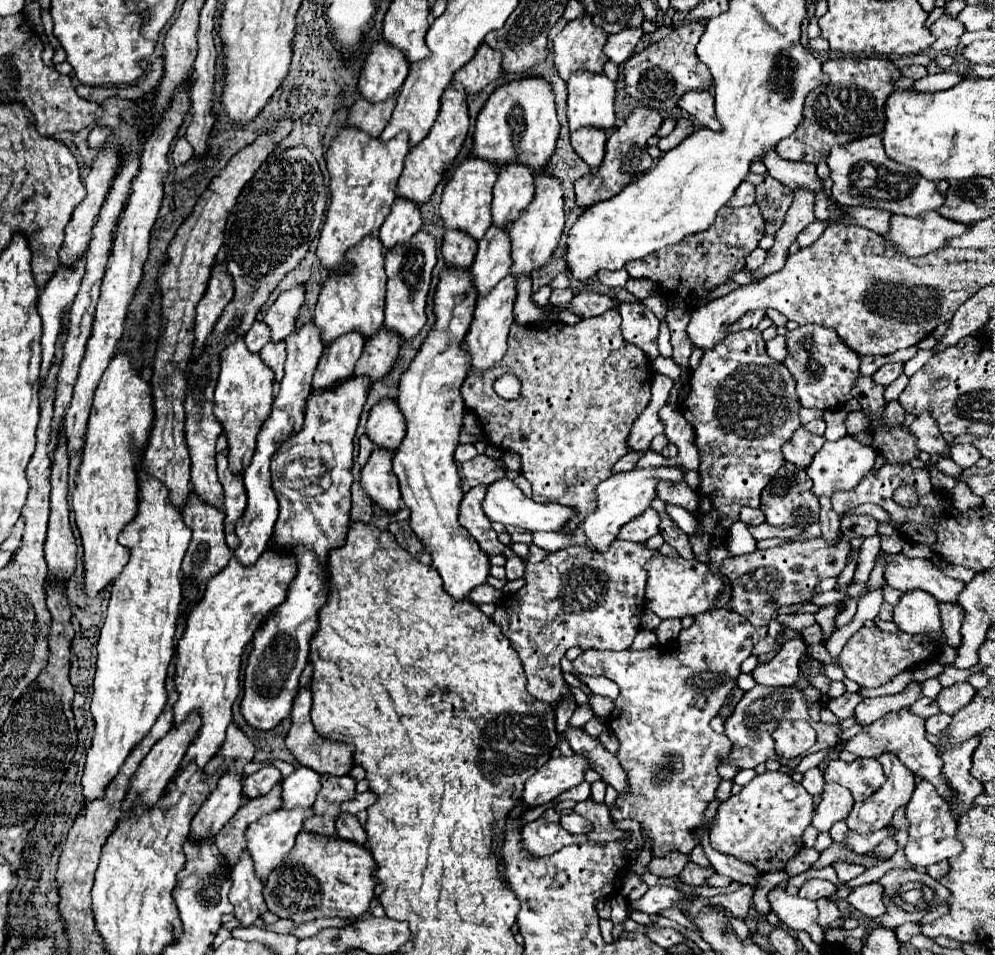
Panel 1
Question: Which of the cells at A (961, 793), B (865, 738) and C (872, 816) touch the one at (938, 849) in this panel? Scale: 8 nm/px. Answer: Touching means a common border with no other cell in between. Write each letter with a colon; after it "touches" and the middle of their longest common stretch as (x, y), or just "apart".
A: touches (950, 810)
B: touches (934, 788)
C: touches (912, 795)

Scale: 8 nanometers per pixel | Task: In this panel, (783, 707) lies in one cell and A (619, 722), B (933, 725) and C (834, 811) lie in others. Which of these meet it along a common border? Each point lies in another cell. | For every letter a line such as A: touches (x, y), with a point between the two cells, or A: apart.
A: touches (728, 751)
B: apart
C: apart

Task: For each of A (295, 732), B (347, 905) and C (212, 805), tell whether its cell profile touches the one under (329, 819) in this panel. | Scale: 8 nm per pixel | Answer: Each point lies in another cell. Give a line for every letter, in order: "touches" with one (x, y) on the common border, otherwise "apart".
A: touches (335, 775)
B: touches (319, 833)
C: apart

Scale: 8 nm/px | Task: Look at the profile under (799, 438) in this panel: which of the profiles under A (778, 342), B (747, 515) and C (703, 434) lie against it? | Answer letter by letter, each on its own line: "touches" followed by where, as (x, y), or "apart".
A: apart
B: apart
C: touches (786, 441)

